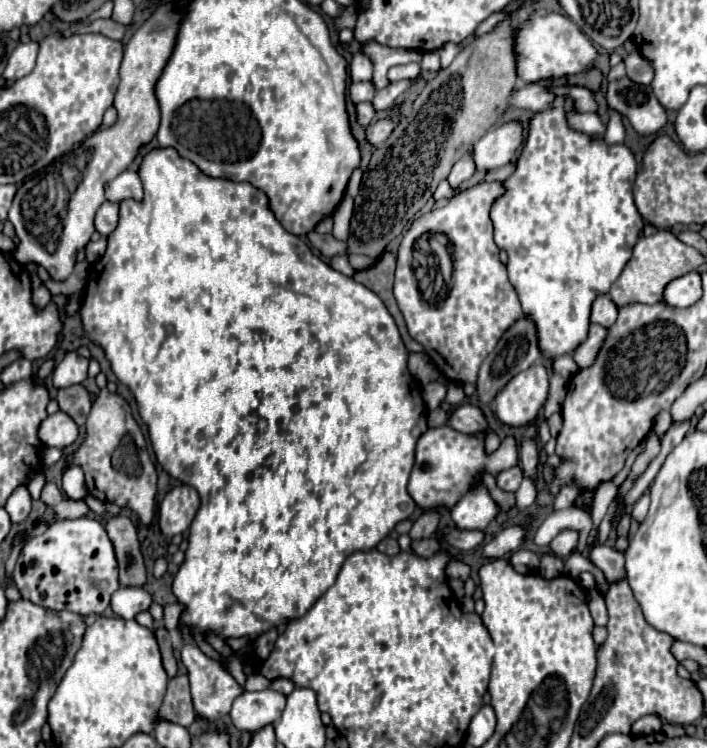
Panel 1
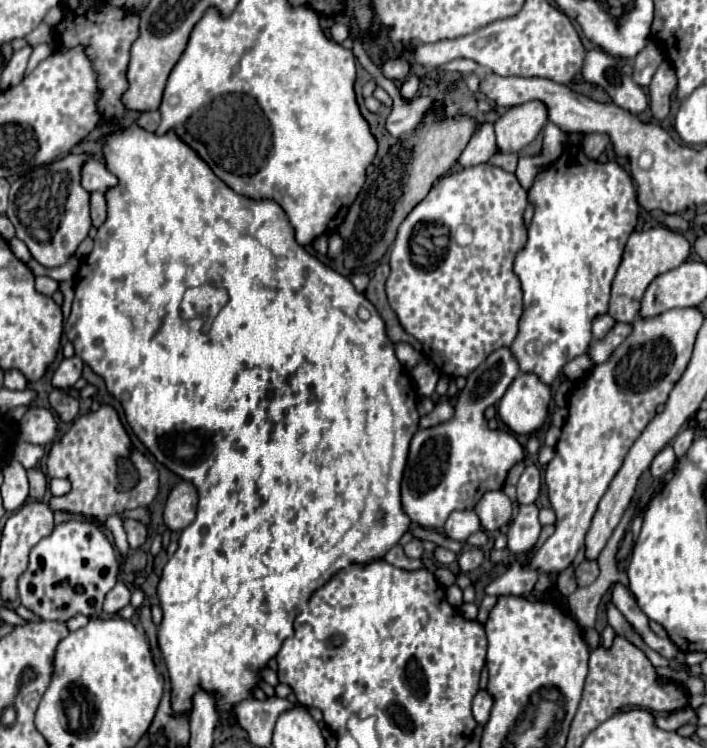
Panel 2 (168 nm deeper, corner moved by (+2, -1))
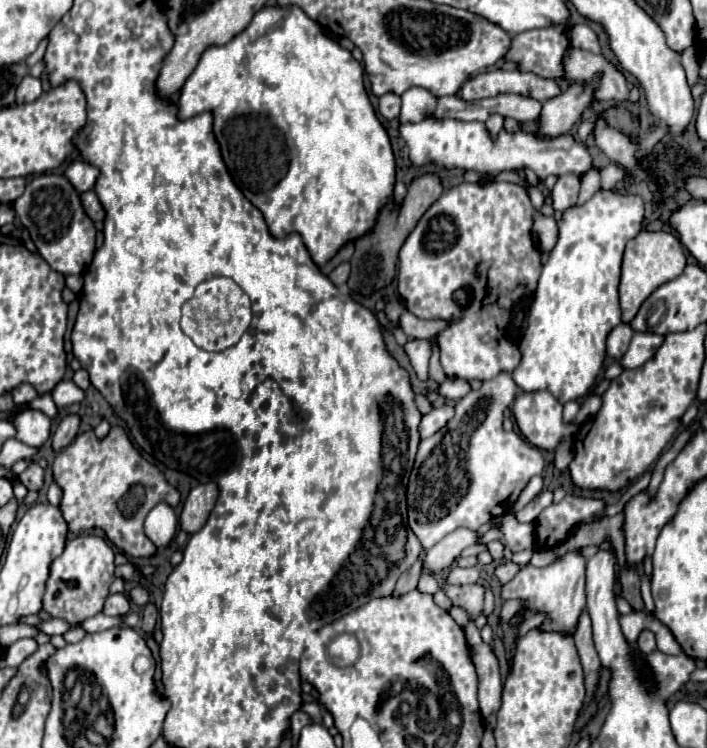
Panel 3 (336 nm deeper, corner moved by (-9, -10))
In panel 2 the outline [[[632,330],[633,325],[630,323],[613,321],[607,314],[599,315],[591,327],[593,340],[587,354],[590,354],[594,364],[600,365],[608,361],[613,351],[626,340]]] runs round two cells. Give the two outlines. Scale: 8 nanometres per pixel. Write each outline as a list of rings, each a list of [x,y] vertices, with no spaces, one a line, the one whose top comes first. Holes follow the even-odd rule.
[[[607,314],[596,317],[591,327],[593,340],[603,340],[603,337],[607,336],[614,328],[615,323],[616,321],[613,321],[612,317]]]
[[[616,322],[614,328],[607,336],[603,337],[603,340],[592,340],[587,354],[590,354],[594,364],[600,365],[600,363],[608,361],[613,351],[626,340],[626,337],[632,333],[632,330],[633,325],[630,323]]]

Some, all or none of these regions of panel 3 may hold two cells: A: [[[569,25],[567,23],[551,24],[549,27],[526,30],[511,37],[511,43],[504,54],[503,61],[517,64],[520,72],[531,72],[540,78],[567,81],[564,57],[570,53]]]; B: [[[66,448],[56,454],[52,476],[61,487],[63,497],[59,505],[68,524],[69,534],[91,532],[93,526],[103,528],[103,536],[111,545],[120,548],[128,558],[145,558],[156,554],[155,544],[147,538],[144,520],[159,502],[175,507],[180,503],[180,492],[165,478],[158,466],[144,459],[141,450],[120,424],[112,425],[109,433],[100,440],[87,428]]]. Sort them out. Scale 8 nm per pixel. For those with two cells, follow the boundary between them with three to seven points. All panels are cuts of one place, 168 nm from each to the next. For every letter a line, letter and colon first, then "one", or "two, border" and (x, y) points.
A: one
B: one

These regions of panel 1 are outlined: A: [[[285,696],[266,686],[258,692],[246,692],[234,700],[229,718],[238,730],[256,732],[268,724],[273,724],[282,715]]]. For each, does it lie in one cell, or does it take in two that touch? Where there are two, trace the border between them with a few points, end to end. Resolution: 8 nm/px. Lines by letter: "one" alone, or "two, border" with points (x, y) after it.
A: one

